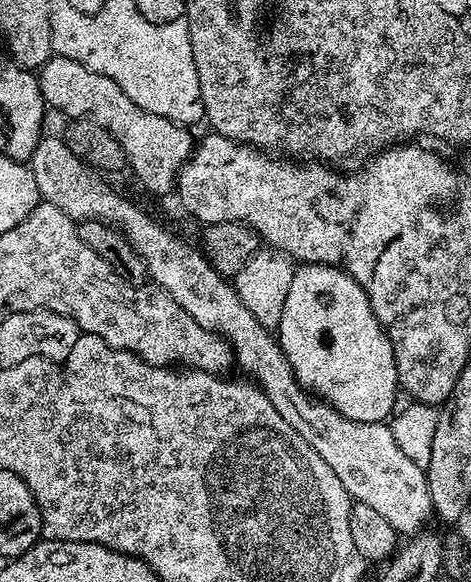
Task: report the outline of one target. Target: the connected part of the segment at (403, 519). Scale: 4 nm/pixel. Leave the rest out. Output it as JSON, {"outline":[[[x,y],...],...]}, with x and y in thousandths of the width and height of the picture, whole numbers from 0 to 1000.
{"outline":[[[96,232],[85,239],[68,266],[64,287],[72,313],[81,313],[91,349],[123,354],[123,361],[132,361],[151,378],[214,378],[219,385],[253,399],[306,447],[321,486],[352,498],[361,512],[369,512],[369,519],[378,519],[378,526],[386,526],[386,533],[395,533],[395,540],[403,540],[403,546],[420,553],[420,560],[437,560],[437,567],[461,570],[493,593],[499,617],[507,624],[512,619],[535,637],[533,651],[561,672],[565,684],[582,691],[582,704],[590,704],[590,711],[599,711],[599,718],[607,718],[607,725],[616,725],[616,732],[624,732],[624,739],[633,739],[633,746],[641,746],[641,753],[650,753],[650,759],[658,759],[658,766],[675,773],[684,794],[692,794],[692,801],[701,801],[701,808],[718,814],[718,828],[735,835],[739,851],[754,864],[786,869],[798,881],[811,883],[811,890],[820,890],[820,897],[837,904],[843,918],[881,918],[907,902],[900,899],[909,892],[919,892],[917,857],[902,806],[870,794],[870,787],[854,780],[845,759],[837,759],[830,734],[815,725],[752,725],[752,718],[735,718],[724,708],[709,704],[709,698],[662,679],[652,667],[635,660],[607,608],[594,598],[592,582],[571,565],[561,564],[556,553],[548,553],[548,546],[531,540],[531,533],[522,533],[514,512],[505,512],[499,486],[456,467],[442,450],[442,442],[423,424],[406,426],[395,414],[380,412],[361,393],[346,392],[335,380],[321,378],[301,359],[287,357],[259,332],[244,330],[221,311],[227,308],[214,297],[168,275],[157,258],[149,258],[149,251],[125,232]]]}

